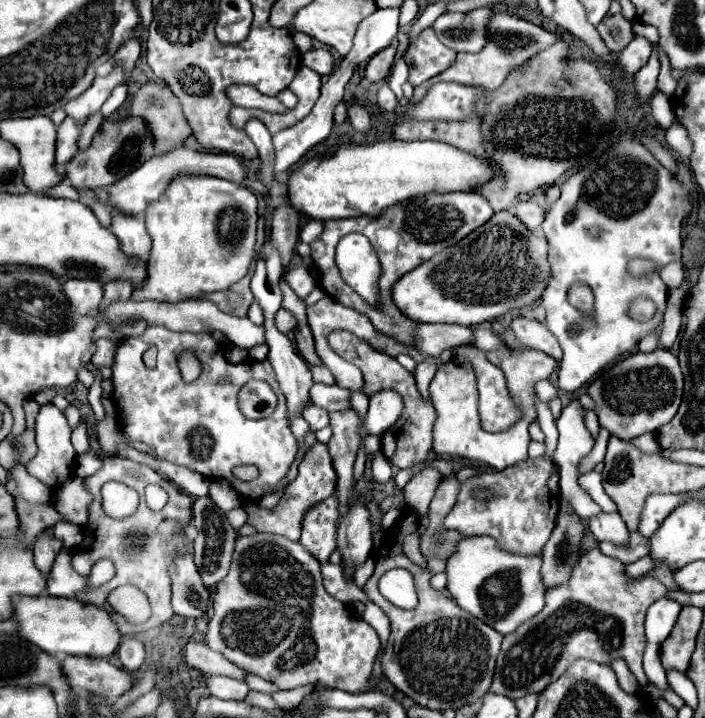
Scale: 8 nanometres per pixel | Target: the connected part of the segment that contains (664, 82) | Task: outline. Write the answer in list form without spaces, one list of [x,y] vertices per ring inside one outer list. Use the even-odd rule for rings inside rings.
[[[653,44],[653,46],[657,49],[659,53],[659,59],[660,59],[660,75],[658,75],[658,81],[656,81],[656,91],[660,91],[660,93],[664,93],[664,95],[672,95],[674,91],[676,91],[676,87],[678,87],[678,83],[676,83],[676,79],[672,77],[672,71],[671,65],[669,62],[669,59],[665,52],[656,44]]]

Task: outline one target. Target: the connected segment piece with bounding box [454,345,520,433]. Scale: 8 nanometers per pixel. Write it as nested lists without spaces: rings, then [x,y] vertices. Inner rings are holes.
[[[462,345],[454,349],[454,355],[466,357],[478,379],[480,391],[480,423],[486,431],[506,431],[520,419],[520,407],[512,403],[512,395],[508,395],[506,377],[500,367],[486,361],[484,353],[472,345]]]

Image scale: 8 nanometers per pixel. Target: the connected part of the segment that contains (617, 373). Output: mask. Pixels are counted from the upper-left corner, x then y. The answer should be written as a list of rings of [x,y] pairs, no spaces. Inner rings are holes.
[[[658,347],[652,353],[634,353],[600,373],[588,385],[586,393],[594,399],[594,411],[600,427],[608,429],[610,435],[630,439],[642,433],[652,433],[668,423],[680,407],[682,387],[684,379],[678,359],[668,349]]]

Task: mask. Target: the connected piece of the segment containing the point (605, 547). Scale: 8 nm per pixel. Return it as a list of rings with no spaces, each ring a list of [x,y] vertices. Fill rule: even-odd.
[[[630,533],[630,539],[626,543],[626,547],[614,547],[612,543],[600,543],[600,551],[604,555],[610,555],[610,557],[616,557],[620,559],[622,563],[634,563],[638,561],[640,557],[648,555],[648,539],[644,539],[642,535],[638,533]]]

